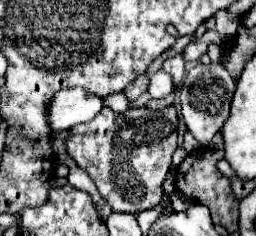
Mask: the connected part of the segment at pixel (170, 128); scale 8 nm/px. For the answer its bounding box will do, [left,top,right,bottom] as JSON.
[64,107,178,215]

